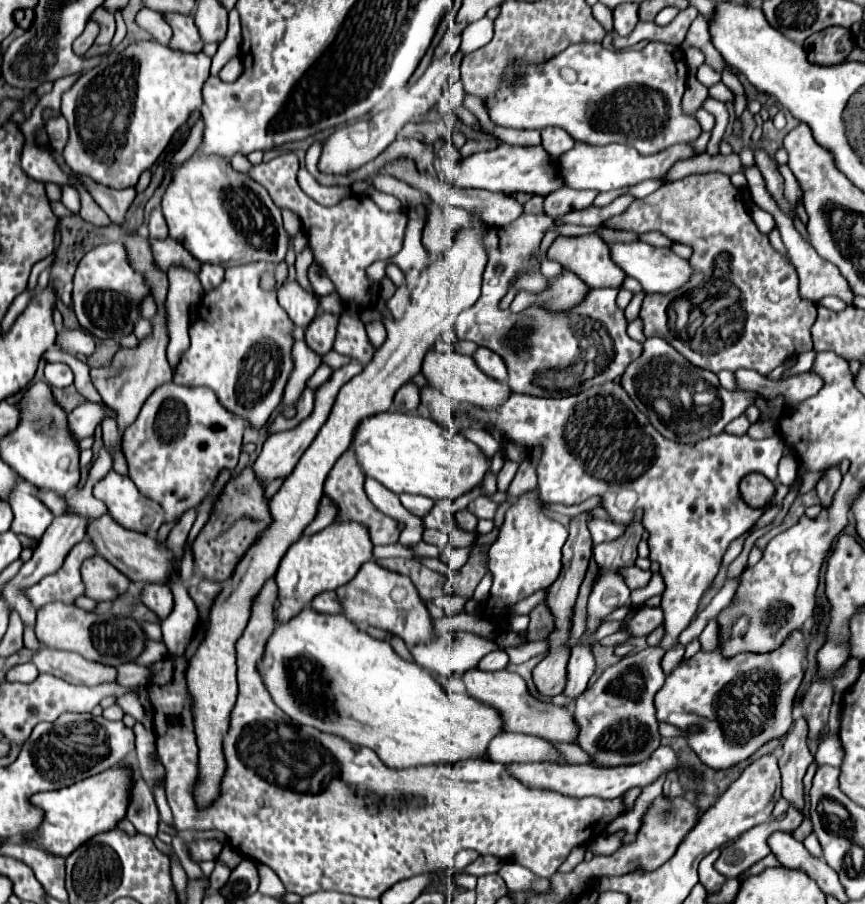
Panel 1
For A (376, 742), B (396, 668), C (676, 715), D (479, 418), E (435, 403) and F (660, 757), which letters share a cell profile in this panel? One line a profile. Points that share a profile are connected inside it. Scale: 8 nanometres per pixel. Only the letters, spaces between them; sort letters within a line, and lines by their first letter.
A B
C
D E
F

